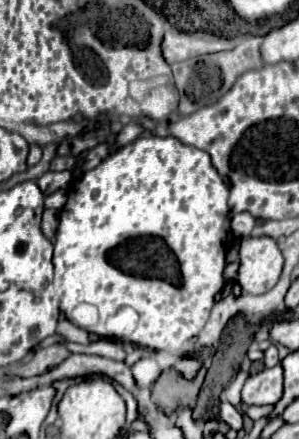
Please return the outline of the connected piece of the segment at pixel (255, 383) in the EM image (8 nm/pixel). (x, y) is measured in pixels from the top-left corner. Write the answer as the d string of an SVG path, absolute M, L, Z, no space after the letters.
M275 365L251 375L243 385L243 403L247 405L275 405L283 395L283 369Z

